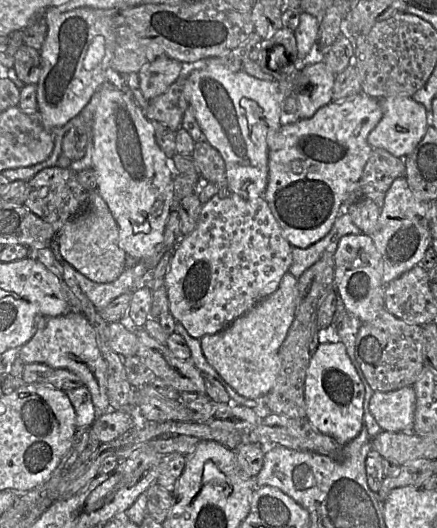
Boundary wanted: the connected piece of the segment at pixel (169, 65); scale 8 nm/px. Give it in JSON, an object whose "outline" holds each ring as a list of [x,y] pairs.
{"outline":[[[158,58],[139,72],[140,90],[147,101],[166,92],[176,82],[183,64],[170,58]]]}

